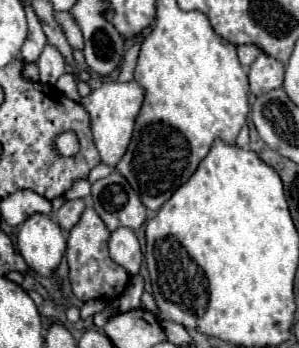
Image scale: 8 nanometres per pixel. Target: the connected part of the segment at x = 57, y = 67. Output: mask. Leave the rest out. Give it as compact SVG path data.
M47 44L39 56L37 68L39 68L39 82L53 86L59 80L59 76L65 74L65 60L53 46Z

